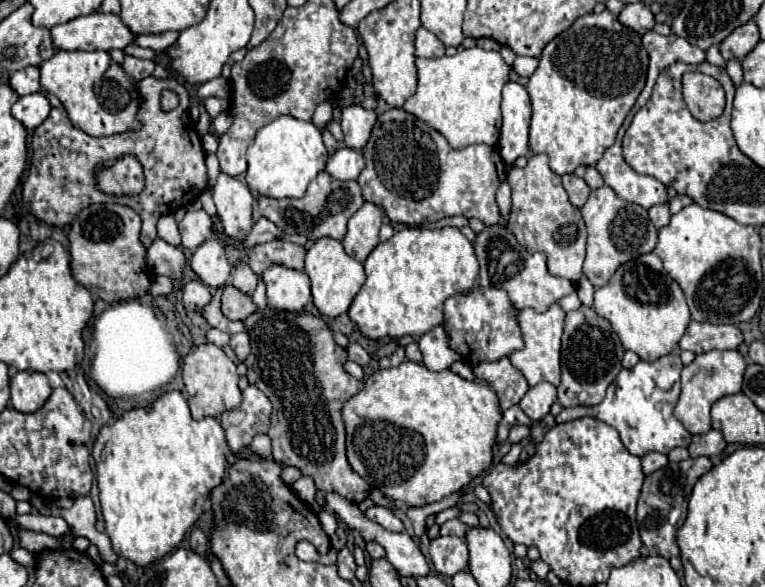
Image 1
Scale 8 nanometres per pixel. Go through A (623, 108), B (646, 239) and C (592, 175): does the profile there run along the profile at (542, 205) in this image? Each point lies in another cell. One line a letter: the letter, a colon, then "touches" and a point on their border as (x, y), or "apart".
A: touches (548, 162)
B: touches (585, 241)
C: apart

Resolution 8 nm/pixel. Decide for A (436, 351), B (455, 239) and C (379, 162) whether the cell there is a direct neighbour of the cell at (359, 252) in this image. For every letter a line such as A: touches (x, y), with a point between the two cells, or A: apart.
A: apart
B: touches (370, 252)
C: touches (377, 205)

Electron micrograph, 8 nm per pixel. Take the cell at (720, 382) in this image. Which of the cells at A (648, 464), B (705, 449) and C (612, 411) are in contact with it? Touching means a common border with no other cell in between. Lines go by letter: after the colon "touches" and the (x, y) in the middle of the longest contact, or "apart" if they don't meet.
A: apart
B: touches (701, 433)
C: touches (676, 403)

